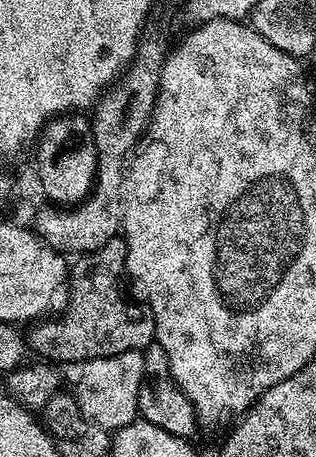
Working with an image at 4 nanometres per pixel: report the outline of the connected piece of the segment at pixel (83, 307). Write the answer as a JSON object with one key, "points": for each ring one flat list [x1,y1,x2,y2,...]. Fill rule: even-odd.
{"points":[[122,235,109,238,109,242,105,242,105,246,101,246,97,250,80,255,79,260,70,265,69,275,67,277,67,304,63,307,62,312,58,313,54,318,44,318,38,322,32,323,28,332,25,332,25,343,32,353,36,352,36,357,42,358,44,361,50,362,56,366,64,366,63,364,75,364,85,360,92,360,93,358,109,358,113,354,125,354,126,352,138,352,147,348,155,339,155,319,149,310,142,310,138,312,129,301,123,297,123,292,119,289,119,279,124,279,125,265,127,262,127,243,123,241]]}

